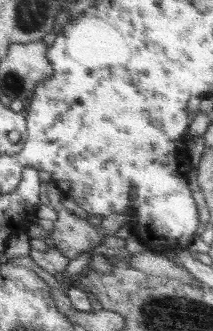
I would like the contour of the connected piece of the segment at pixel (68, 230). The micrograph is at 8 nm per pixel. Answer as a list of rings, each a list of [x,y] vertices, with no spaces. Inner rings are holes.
[[[50,181],[44,184],[53,211],[58,214],[54,228],[49,233],[49,238],[58,250],[70,260],[77,259],[82,253],[92,247],[102,244],[106,236],[101,226],[93,227],[89,219],[81,219],[71,213],[60,198],[56,185]]]

